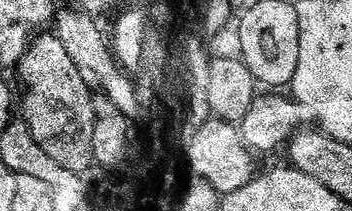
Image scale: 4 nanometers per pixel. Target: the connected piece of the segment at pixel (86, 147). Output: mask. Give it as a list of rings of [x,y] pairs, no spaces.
[[[54,35],[36,36],[20,59],[17,72],[27,88],[21,117],[33,139],[61,167],[80,175],[86,174],[86,169],[92,167],[94,162],[93,90],[81,79],[64,44]]]

